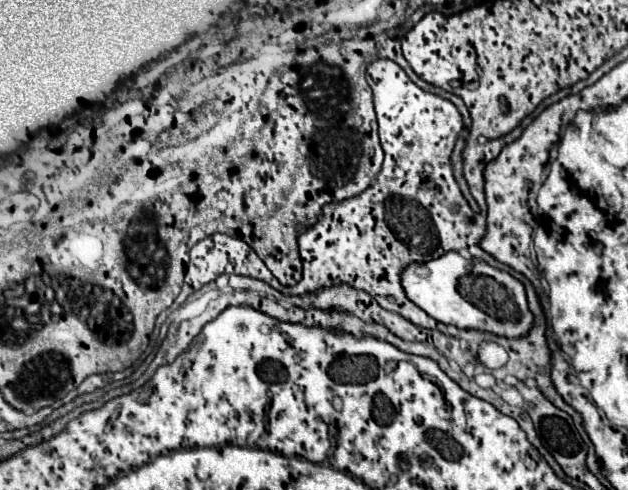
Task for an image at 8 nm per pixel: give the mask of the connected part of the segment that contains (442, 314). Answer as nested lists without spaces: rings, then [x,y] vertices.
[[[451,251],[429,263],[411,263],[401,275],[407,297],[433,319],[459,329],[487,331],[507,339],[527,337],[533,327],[529,303],[525,307],[525,287],[505,271],[489,267],[483,261],[469,261]]]

